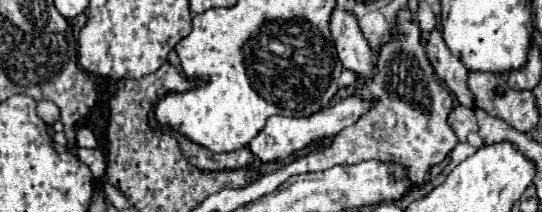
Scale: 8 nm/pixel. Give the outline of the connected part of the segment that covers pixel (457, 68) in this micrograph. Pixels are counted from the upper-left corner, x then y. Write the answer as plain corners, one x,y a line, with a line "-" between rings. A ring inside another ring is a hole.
437,28
431,30
431,34
427,38
427,44
425,44
425,52
427,52
429,62
435,68
437,78
453,92
453,96
459,100
459,104
463,104
467,108
473,108
473,96
467,88
469,70
461,64
459,58
455,58
449,52
449,48
443,42
443,36

